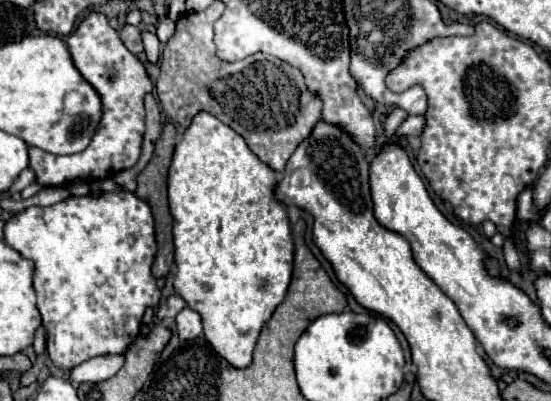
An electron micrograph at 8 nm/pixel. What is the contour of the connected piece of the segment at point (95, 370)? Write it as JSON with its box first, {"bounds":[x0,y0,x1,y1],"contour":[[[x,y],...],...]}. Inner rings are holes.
{"bounds":[67,354,125,384],"contour":[[[121,354],[97,356],[97,358],[91,358],[91,360],[75,366],[67,380],[73,382],[73,384],[103,382],[103,380],[115,376],[115,372],[123,366],[123,362],[125,362],[125,356],[121,356]]]}

